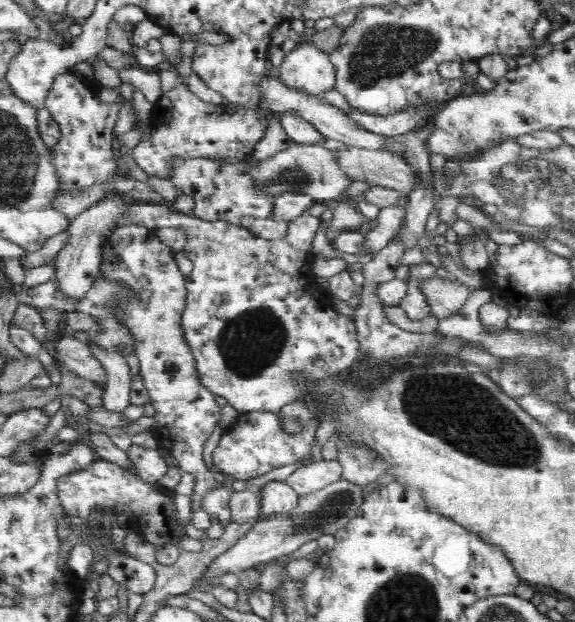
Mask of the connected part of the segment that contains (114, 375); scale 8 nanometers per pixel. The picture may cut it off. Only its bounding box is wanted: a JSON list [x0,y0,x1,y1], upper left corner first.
[87,339,134,411]

